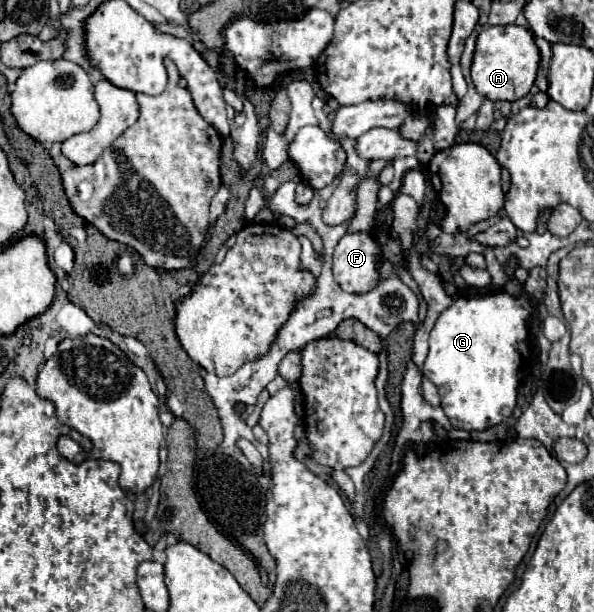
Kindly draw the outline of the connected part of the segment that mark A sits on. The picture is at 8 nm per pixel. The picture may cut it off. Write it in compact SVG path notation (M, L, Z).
M487 27L477 37L477 47L471 63L471 79L477 93L489 101L515 101L525 97L533 83L539 67L539 49L533 41L533 33L519 27Z

